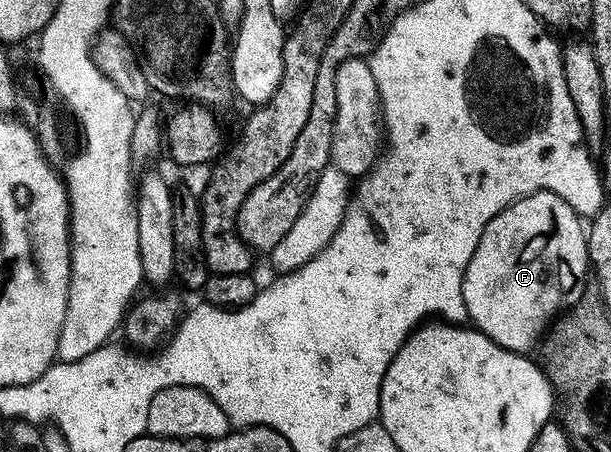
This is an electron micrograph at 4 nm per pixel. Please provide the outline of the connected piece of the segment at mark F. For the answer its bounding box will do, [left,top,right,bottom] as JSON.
[462,190,590,352]

